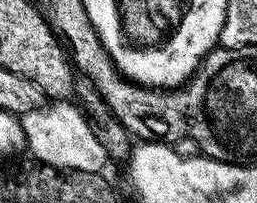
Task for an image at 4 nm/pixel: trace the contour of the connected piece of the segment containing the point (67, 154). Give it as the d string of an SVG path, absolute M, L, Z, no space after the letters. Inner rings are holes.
M57 99L49 103L49 106L47 105L29 109L26 113L20 114L28 152L44 165L50 165L56 169L101 173L104 165L107 165L105 151L102 144L91 133L88 119L80 108L65 99Z

